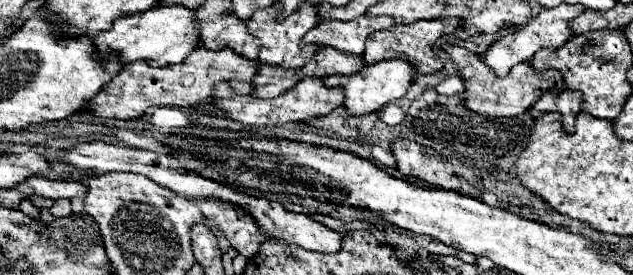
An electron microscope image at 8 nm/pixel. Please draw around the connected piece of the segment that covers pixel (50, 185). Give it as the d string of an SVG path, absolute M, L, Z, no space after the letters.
M39 176L27 178L25 184L29 184L35 190L35 194L53 198L53 200L59 200L59 198L71 200L71 198L83 196L87 190L87 186L77 180L47 180L47 178L39 178Z

